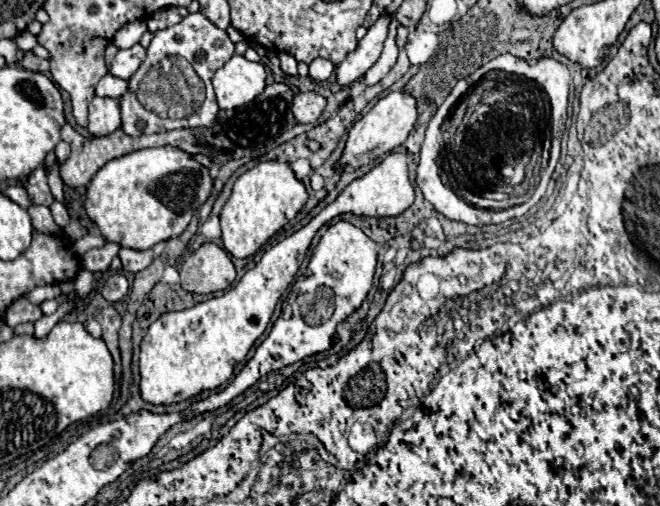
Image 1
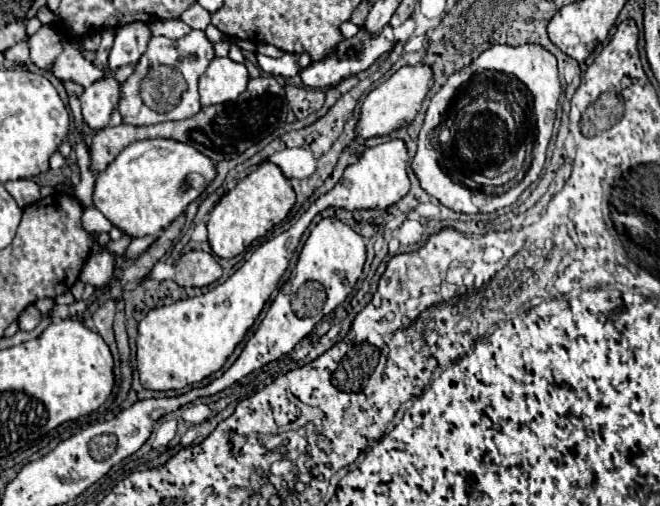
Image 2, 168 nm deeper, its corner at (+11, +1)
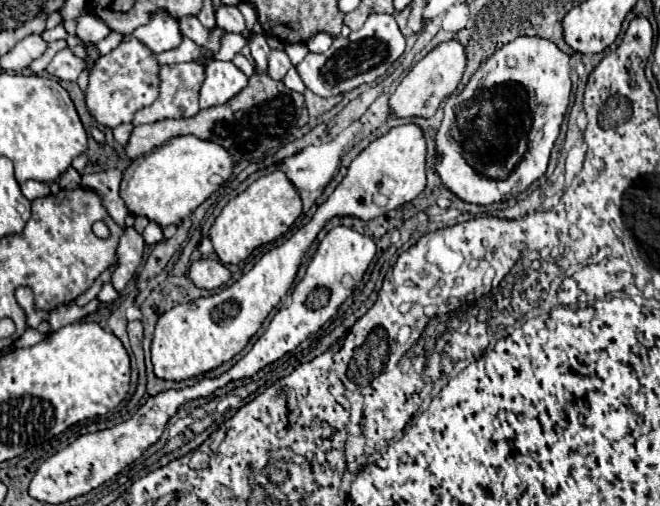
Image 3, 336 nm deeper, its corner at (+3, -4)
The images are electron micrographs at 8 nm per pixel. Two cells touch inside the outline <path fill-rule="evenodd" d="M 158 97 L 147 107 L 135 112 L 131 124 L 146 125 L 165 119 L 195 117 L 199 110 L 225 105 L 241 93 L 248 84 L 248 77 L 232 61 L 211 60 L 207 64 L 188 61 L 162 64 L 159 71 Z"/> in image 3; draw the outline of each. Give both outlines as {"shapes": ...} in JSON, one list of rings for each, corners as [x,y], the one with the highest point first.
{"shapes":[[[[211,60],[205,67],[205,81],[200,90],[200,110],[225,105],[241,93],[248,77],[232,61]]],[[[188,61],[162,64],[159,71],[158,97],[147,107],[135,112],[131,124],[133,126],[146,125],[165,119],[183,119],[195,117],[200,110],[200,90],[205,81],[206,64]]]]}

